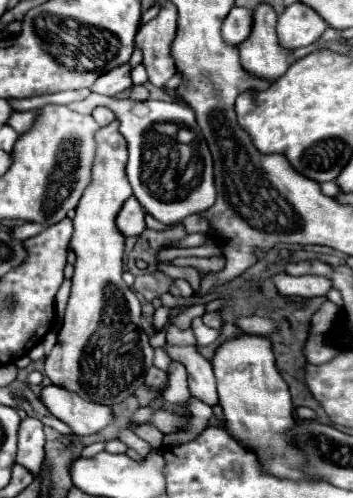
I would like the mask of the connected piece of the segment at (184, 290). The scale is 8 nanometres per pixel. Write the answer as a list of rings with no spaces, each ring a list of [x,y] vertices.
[[[178,279],[178,281],[174,281],[174,285],[170,287],[170,293],[172,293],[174,297],[190,297],[190,295],[192,295],[192,287],[188,285],[188,281]]]

